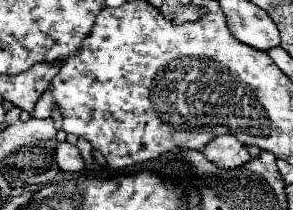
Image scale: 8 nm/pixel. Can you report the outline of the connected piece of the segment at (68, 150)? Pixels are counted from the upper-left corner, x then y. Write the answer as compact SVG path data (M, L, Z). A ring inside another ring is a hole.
M60 142L56 148L56 160L60 170L64 172L80 172L84 170L84 160L80 156L80 150L76 144L70 142Z

